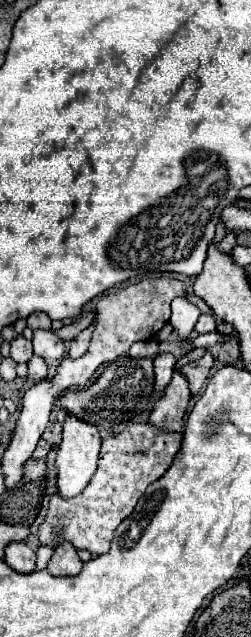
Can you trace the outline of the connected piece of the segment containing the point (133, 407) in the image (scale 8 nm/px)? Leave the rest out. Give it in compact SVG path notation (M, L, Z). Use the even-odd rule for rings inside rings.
M120 356L100 374L100 378L92 386L84 390L66 390L58 398L58 406L88 424L94 424L98 428L110 428L120 422L146 422L152 410L150 406L152 392L154 392L152 360Z

